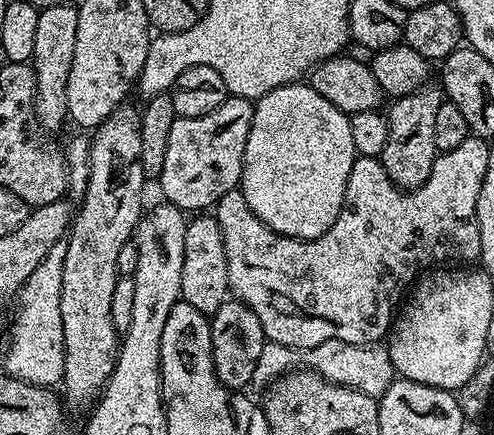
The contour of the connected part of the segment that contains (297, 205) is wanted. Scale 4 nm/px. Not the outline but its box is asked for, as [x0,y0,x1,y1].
[238,81,358,241]

